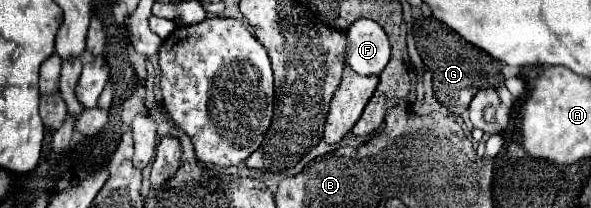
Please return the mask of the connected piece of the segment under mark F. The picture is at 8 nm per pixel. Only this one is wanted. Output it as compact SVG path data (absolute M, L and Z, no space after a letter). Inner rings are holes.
M359 18L347 30L347 64L357 74L381 74L389 62L389 50L387 34L375 20Z

